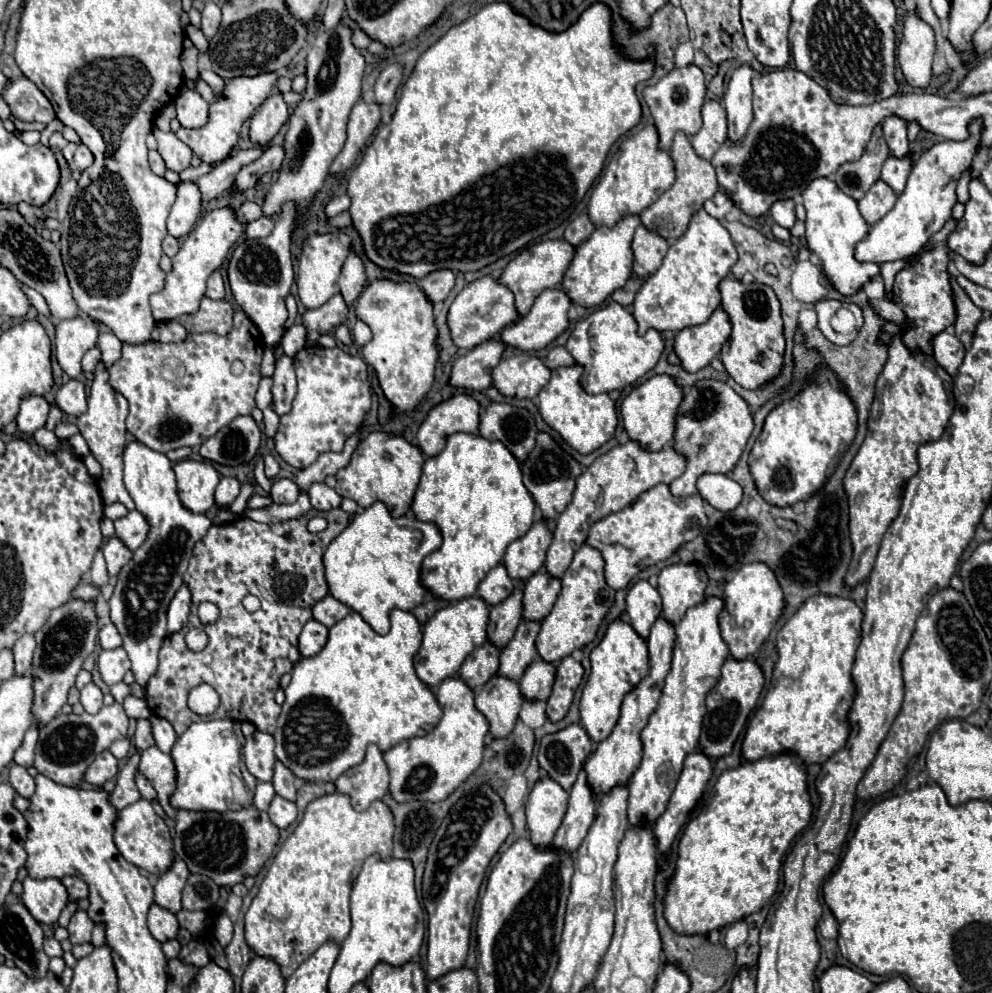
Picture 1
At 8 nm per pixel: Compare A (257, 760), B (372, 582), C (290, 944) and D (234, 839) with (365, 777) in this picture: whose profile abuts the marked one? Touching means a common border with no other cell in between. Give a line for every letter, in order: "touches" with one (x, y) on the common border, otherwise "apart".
A: apart
B: apart
C: touches (349, 799)
D: apart

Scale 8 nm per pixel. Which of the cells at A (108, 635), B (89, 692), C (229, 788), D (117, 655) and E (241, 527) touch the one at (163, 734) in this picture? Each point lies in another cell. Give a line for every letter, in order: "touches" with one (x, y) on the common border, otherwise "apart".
A: apart
B: apart
C: touches (173, 744)
D: apart
E: touches (167, 721)

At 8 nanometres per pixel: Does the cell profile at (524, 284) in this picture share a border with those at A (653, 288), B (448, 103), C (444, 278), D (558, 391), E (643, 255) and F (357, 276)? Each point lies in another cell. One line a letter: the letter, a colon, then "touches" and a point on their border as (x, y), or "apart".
A: apart
B: touches (529, 244)
C: apart
D: apart
E: apart
F: apart

